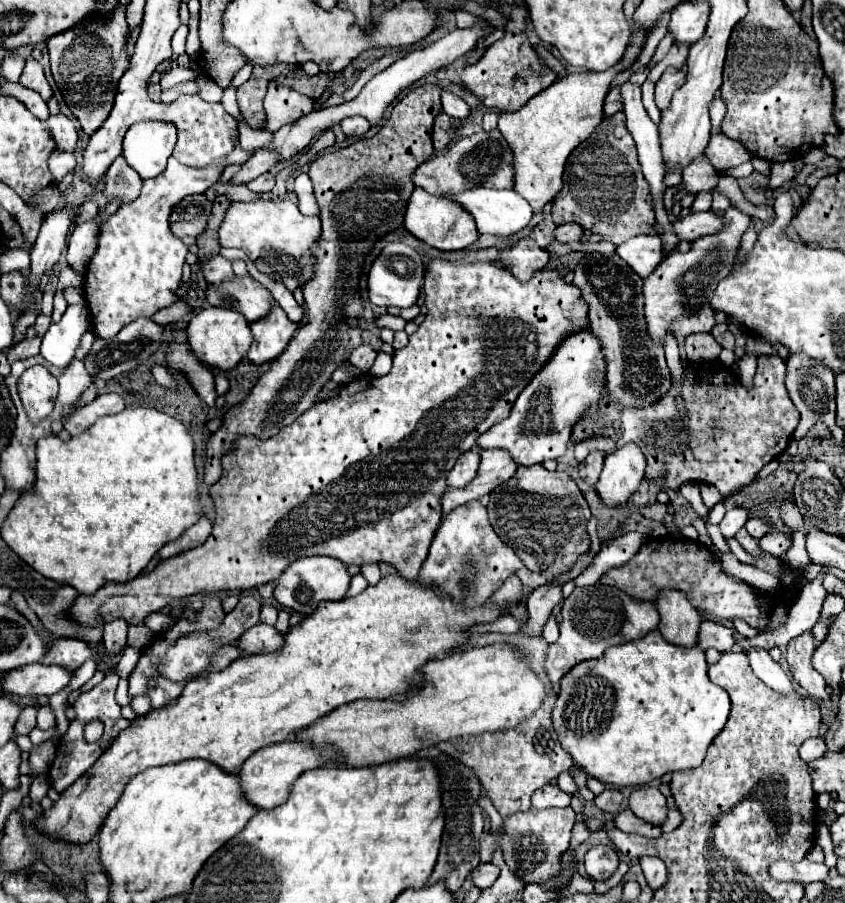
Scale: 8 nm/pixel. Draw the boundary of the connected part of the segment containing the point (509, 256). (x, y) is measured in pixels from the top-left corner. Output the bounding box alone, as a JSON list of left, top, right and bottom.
[500,238,548,282]

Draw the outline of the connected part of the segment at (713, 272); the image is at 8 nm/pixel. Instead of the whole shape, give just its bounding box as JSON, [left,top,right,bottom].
[644,208,752,344]

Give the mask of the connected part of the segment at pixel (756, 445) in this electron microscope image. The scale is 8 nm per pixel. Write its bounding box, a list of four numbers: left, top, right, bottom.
[572,354,800,496]

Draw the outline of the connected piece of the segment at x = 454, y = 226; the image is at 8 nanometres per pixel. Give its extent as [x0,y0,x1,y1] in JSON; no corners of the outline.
[404,188,478,250]

